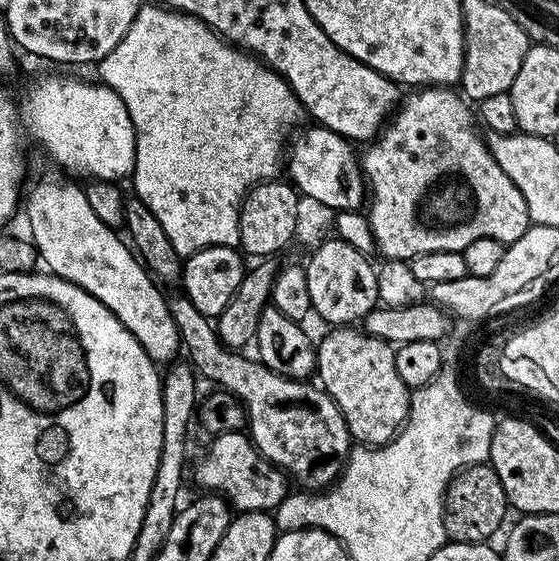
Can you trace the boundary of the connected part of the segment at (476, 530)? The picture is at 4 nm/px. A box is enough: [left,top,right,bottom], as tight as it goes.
[442,463,508,543]

